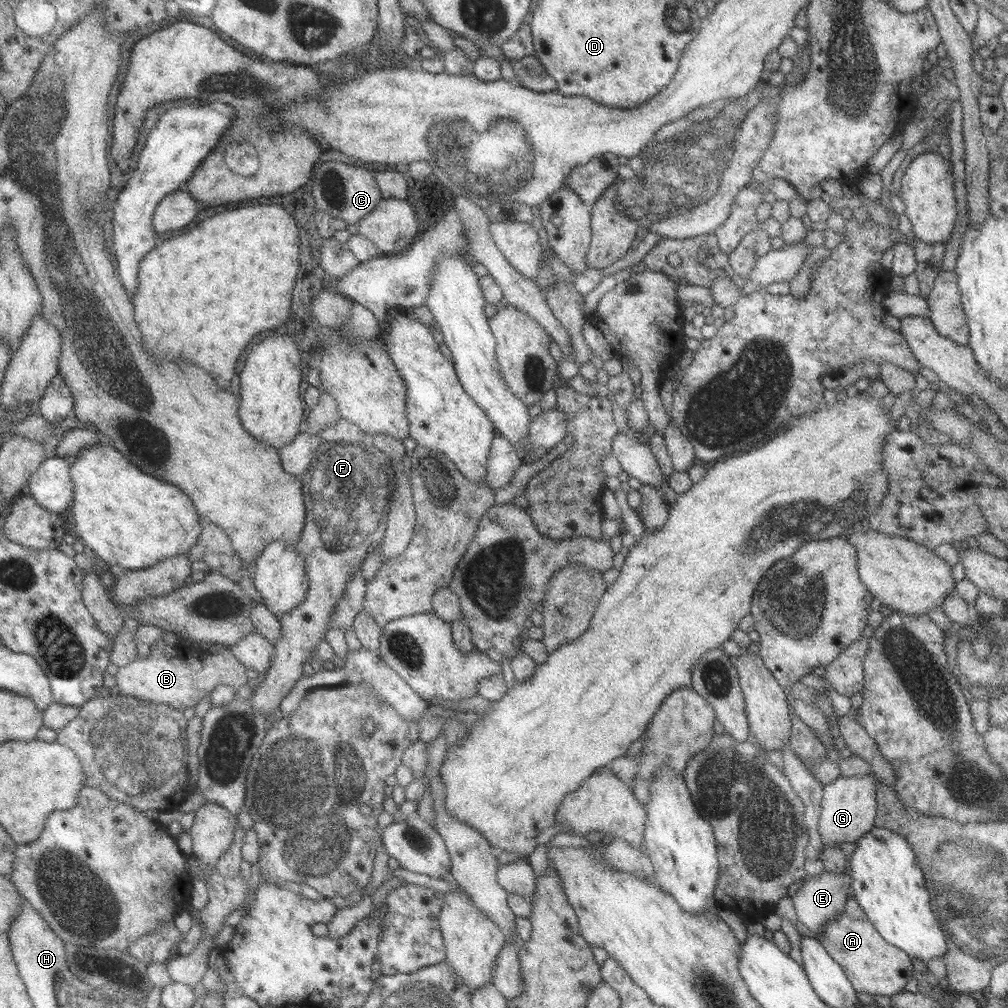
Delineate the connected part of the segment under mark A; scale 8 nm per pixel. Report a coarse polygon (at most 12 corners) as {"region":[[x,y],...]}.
{"region":[[850,895],[817,939],[857,992],[894,996],[916,976]]}

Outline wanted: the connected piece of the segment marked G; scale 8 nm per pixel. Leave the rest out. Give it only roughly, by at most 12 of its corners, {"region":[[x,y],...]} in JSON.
{"region":[[839,777],[823,787],[824,845],[857,842],[872,830],[877,784]]}

